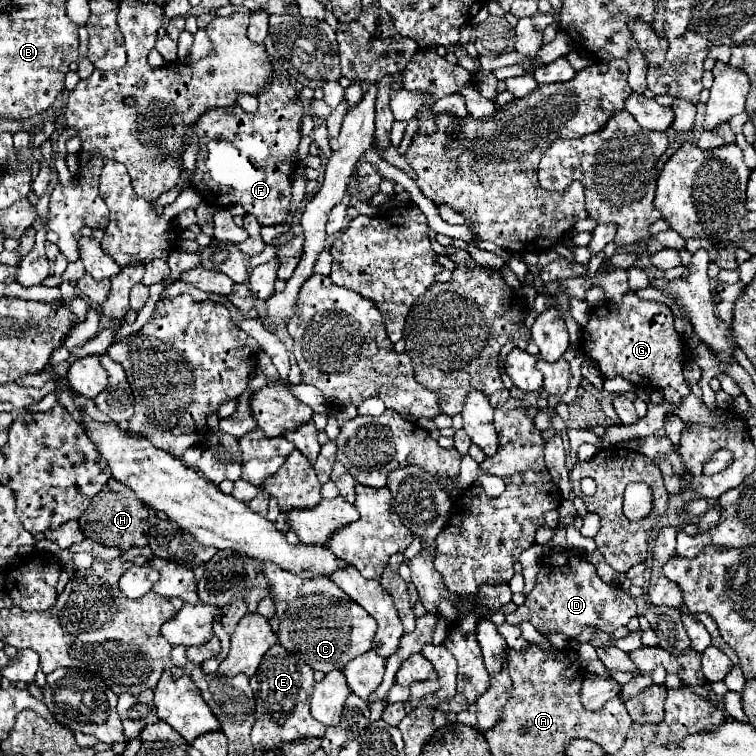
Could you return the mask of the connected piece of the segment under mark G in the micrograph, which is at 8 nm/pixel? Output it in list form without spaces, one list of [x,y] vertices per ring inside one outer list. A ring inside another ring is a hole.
[[[628,292],[620,302],[604,302],[596,306],[590,316],[590,322],[584,328],[582,350],[584,354],[590,354],[590,358],[598,364],[598,370],[604,378],[622,376],[632,384],[642,384],[648,388],[674,388],[680,392],[680,396],[690,394],[690,388],[684,384],[680,362],[680,356],[684,354],[682,336],[674,330],[674,314],[666,304],[654,300],[640,300],[636,292]]]

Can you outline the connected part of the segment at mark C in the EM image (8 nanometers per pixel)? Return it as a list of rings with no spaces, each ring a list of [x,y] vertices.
[[[270,562],[264,564],[264,578],[268,580],[276,614],[280,618],[280,646],[298,654],[308,666],[324,674],[344,670],[350,660],[370,650],[376,632],[374,618],[362,606],[354,604],[354,600],[350,600],[350,596],[346,596],[334,582],[328,578],[306,580]]]

